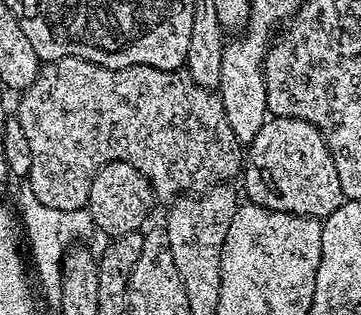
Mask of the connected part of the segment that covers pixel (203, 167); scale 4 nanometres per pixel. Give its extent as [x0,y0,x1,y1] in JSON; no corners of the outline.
[17,57,225,211]

